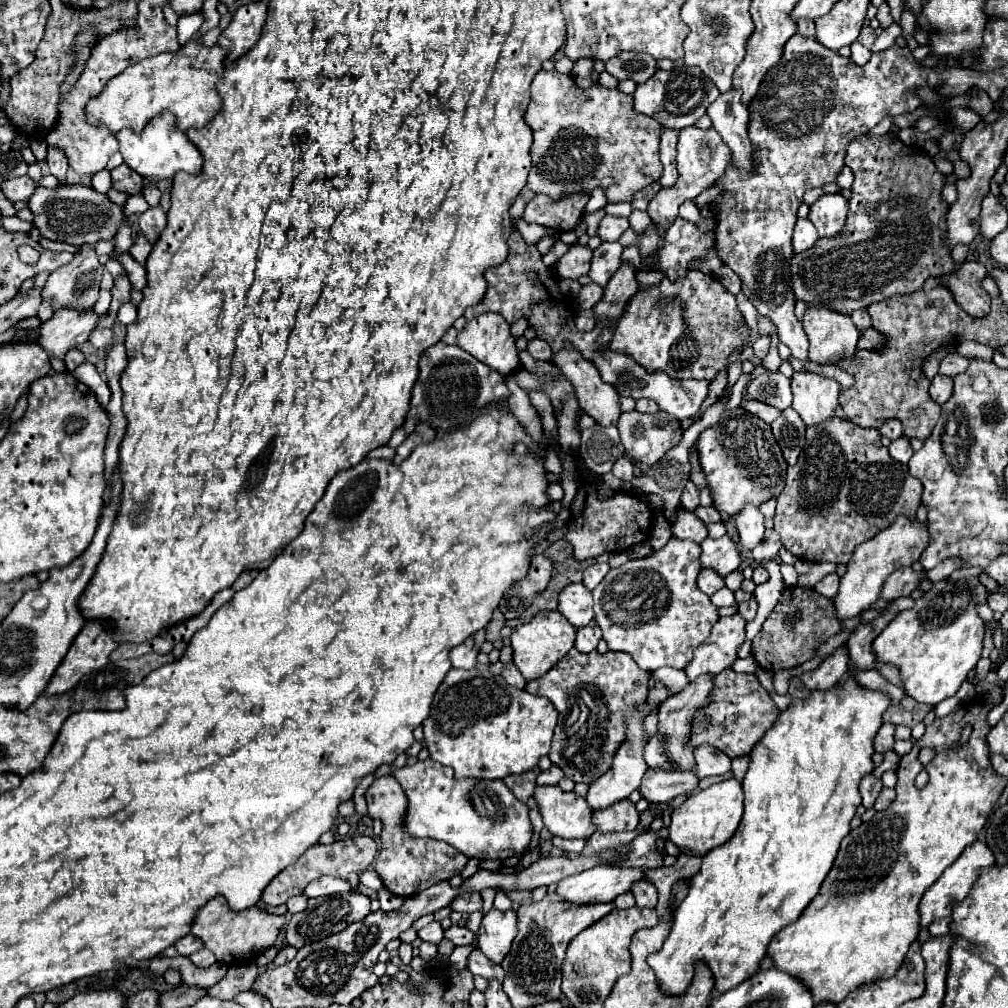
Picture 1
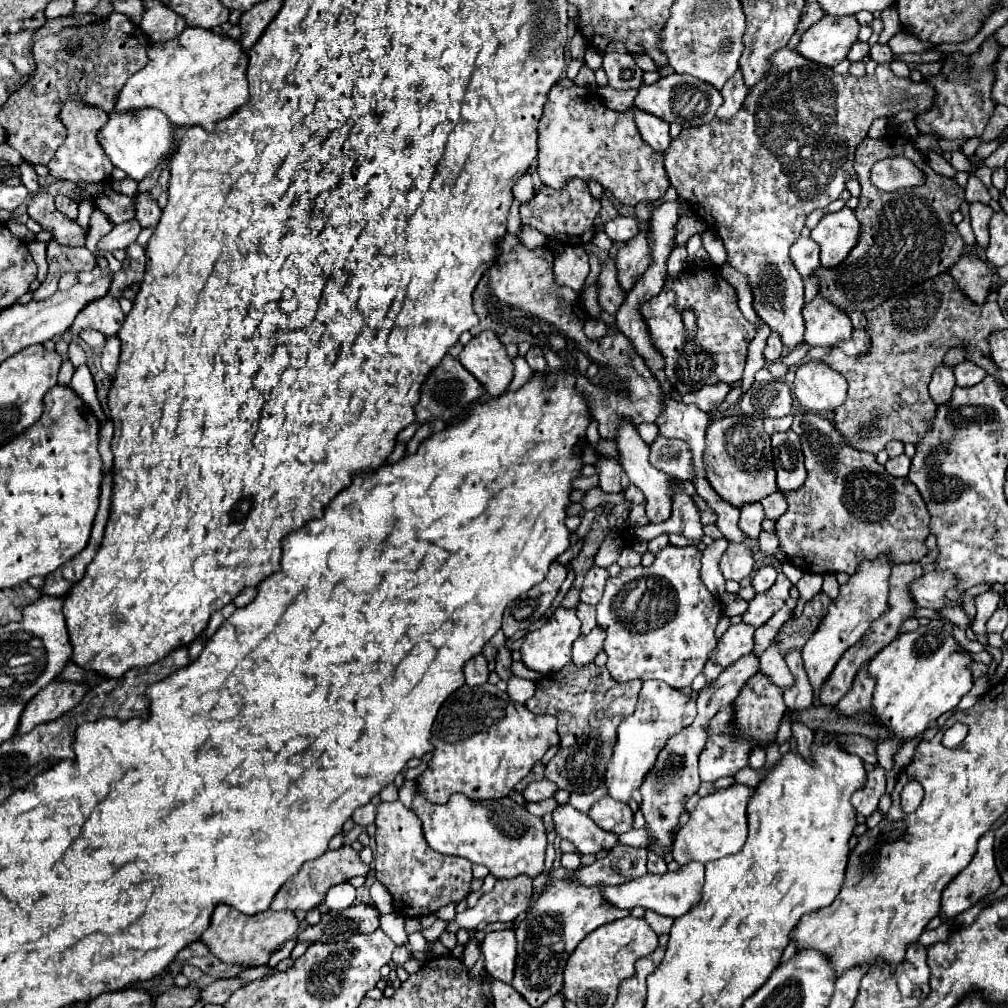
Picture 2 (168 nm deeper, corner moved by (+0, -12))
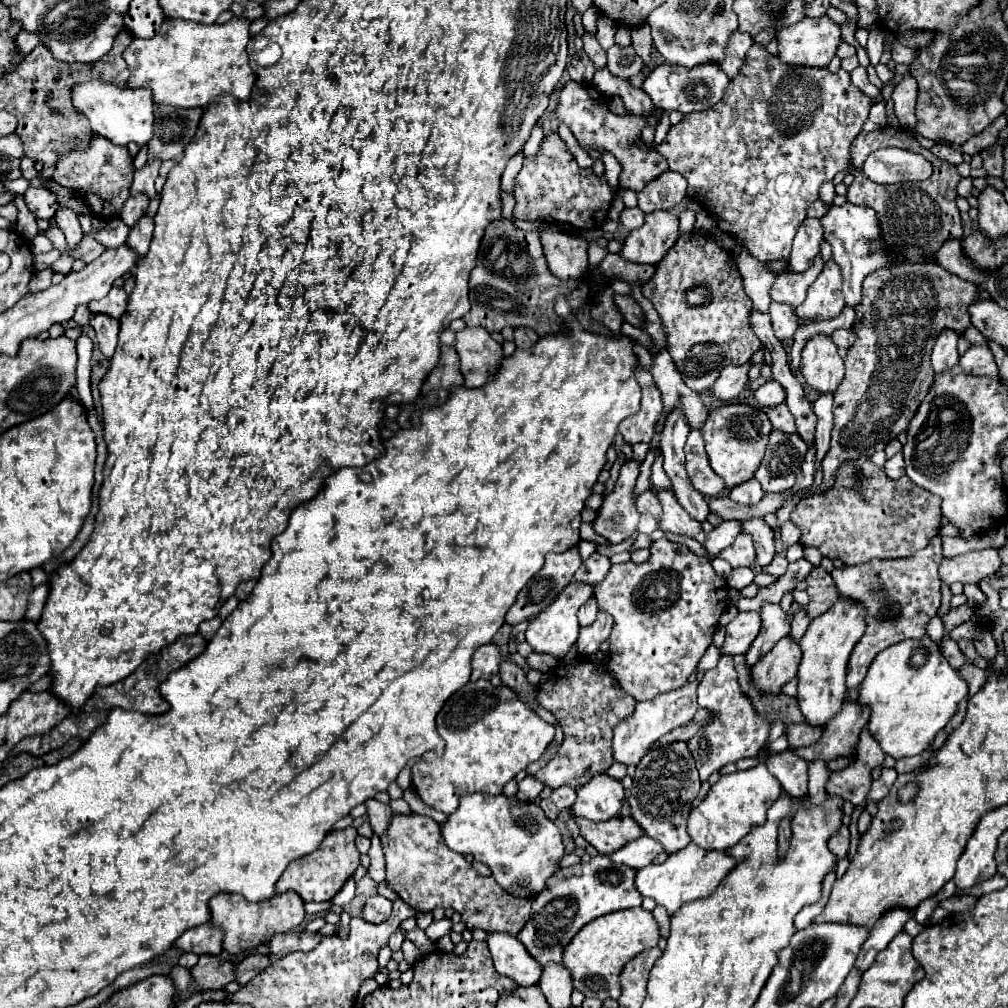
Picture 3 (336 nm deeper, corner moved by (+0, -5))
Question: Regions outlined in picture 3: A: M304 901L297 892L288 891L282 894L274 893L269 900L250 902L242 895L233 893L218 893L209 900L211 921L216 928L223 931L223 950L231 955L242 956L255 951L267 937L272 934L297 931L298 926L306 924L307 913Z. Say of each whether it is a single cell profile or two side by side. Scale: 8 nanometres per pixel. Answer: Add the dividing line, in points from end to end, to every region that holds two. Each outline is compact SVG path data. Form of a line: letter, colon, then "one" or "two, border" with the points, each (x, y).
A: one

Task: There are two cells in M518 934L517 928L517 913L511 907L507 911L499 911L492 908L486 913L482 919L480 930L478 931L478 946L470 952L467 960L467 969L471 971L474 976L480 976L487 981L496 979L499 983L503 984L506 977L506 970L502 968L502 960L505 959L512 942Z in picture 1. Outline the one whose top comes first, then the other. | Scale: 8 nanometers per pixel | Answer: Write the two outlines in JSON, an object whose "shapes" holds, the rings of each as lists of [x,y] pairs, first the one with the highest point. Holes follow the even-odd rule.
{"shapes":[[[[511,907],[507,911],[492,908],[482,919],[477,933],[478,947],[491,962],[501,964],[510,952],[516,934],[517,913]]],[[[475,947],[470,952],[467,960],[467,969],[471,971],[474,976],[480,976],[487,981],[496,979],[499,983],[503,984],[506,977],[506,970],[502,968],[501,964],[496,964],[487,959],[486,955],[482,954],[479,947]]]]}

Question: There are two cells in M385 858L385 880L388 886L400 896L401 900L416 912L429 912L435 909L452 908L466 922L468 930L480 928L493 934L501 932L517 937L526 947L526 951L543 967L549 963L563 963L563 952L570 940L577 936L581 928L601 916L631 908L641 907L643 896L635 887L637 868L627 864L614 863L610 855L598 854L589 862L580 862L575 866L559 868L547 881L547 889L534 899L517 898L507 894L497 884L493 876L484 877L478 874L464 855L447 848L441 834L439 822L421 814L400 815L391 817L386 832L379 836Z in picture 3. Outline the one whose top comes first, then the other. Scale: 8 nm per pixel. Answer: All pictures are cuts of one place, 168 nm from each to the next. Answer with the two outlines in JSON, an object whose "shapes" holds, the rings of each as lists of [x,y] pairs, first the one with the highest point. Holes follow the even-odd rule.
{"shapes":[[[[394,813],[386,832],[379,838],[385,858],[385,880],[401,900],[416,912],[430,913],[435,909],[452,908],[462,916],[462,921],[466,922],[468,930],[480,928],[489,934],[501,932],[514,937],[518,936],[518,933],[530,920],[531,899],[511,896],[497,884],[493,876],[485,878],[478,874],[470,862],[464,858],[464,855],[447,848],[441,834],[440,824],[434,819],[415,813],[409,815]]],[[[600,853],[594,858],[590,858],[589,862],[580,862],[568,868],[559,868],[547,881],[547,889],[531,899],[530,920],[518,933],[518,940],[543,967],[549,963],[563,963],[563,952],[570,940],[573,940],[581,928],[586,927],[592,920],[612,912],[641,907],[643,896],[638,893],[638,889],[635,887],[636,873],[637,868],[632,868],[627,864],[614,863],[610,855]]]]}

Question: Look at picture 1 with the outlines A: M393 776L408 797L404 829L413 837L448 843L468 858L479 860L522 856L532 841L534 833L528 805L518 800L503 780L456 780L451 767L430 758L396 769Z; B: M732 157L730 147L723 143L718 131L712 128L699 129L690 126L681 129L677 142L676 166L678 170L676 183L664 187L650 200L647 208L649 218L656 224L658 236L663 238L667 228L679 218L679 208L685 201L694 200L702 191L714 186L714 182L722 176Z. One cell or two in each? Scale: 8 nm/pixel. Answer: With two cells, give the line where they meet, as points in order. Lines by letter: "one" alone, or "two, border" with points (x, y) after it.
A: one
B: one

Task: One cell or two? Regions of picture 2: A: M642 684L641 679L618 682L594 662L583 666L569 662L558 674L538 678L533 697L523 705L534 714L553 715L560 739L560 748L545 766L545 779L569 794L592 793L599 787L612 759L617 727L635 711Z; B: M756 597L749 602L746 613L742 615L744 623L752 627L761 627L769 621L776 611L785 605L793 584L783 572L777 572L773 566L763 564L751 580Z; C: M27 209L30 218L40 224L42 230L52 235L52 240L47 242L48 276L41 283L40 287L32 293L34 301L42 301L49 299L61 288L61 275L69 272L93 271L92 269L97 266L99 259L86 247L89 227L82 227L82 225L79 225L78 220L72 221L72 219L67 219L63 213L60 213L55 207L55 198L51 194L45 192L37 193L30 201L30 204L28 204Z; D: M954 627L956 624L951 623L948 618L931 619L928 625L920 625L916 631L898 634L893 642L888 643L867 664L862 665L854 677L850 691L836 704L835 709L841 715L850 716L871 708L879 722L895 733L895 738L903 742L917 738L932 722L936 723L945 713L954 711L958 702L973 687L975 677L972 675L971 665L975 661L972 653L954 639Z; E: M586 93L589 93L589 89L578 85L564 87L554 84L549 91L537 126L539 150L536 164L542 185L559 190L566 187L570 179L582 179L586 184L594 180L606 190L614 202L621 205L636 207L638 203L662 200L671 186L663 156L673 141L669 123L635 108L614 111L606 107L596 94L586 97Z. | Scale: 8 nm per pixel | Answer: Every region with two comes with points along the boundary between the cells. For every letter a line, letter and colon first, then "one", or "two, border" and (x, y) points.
A: one
B: two, border (778, 572), (773, 583), (763, 592), (756, 594)
C: two, border (51, 241), (70, 247), (85, 246)
D: two, border (867, 664), (867, 672), (875, 682), (872, 691), (871, 707)
E: two, border (635, 109), (634, 122), (641, 137), (657, 152), (662, 154)

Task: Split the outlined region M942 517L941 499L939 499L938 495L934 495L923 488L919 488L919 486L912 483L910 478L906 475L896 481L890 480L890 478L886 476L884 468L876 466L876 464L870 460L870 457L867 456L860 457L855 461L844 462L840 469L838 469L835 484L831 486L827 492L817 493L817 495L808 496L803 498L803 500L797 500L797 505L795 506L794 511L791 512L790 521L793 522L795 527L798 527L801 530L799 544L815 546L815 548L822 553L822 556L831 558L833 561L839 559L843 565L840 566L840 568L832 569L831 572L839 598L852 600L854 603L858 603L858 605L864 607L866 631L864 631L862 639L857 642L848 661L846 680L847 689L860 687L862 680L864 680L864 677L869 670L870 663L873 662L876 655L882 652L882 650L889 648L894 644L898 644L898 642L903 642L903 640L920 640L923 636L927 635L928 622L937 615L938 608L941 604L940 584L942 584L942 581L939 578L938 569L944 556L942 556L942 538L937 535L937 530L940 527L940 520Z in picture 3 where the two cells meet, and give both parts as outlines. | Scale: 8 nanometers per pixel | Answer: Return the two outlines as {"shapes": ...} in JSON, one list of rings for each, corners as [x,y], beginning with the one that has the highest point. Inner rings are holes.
{"shapes":[[[[863,456],[855,461],[847,461],[838,469],[835,484],[827,492],[797,500],[790,521],[801,530],[799,544],[815,546],[824,557],[839,559],[843,565],[857,565],[873,559],[907,558],[923,550],[930,540],[937,536],[943,517],[941,499],[912,483],[904,475],[898,480],[890,480],[883,467],[878,467],[870,457]]],[[[937,535],[926,548],[907,558],[873,559],[857,565],[842,565],[832,569],[839,598],[862,605],[865,611],[866,631],[851,652],[847,667],[847,689],[860,687],[870,663],[878,653],[903,640],[920,640],[927,635],[927,625],[937,615],[940,607],[938,569],[944,559],[942,538]]]]}

